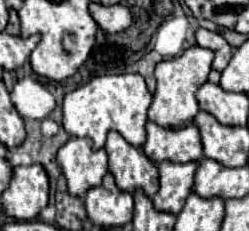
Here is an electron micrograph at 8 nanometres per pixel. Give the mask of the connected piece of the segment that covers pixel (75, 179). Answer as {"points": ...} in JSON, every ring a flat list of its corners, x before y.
{"points":[[70,137,58,151,58,165,68,179,68,191,84,197,108,173,108,155,106,149,92,149,88,137]]}

